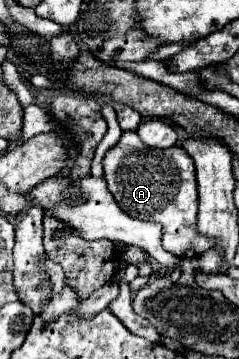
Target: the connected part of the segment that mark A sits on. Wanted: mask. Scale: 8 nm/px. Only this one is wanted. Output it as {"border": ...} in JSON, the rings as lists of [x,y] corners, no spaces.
{"border":[[[123,132],[119,142],[105,154],[103,158],[105,180],[109,192],[121,204],[125,212],[137,216],[141,220],[153,220],[163,226],[163,248],[173,252],[179,258],[201,256],[209,250],[209,240],[197,232],[197,186],[195,186],[195,166],[191,156],[181,146],[171,146],[167,150],[157,150],[141,142],[135,132]]]}

